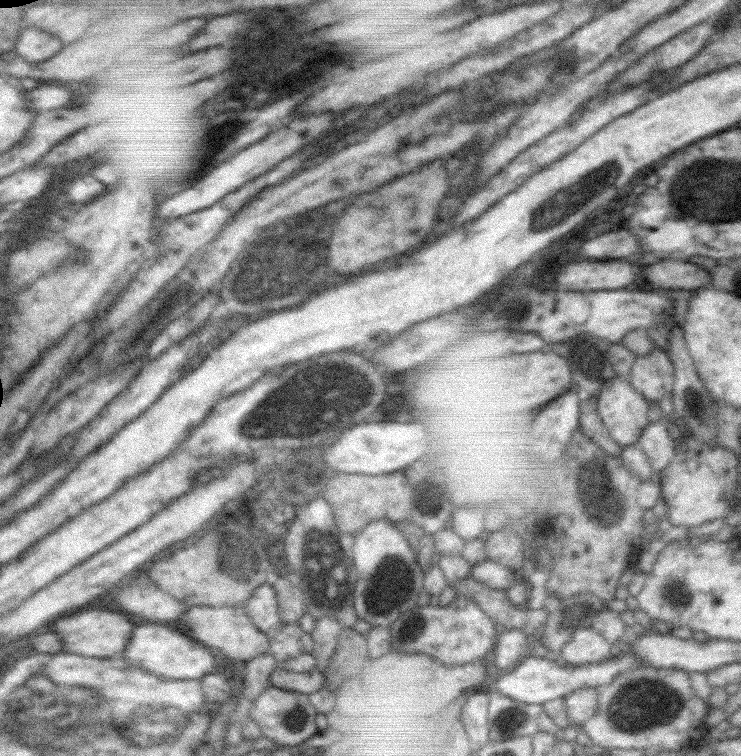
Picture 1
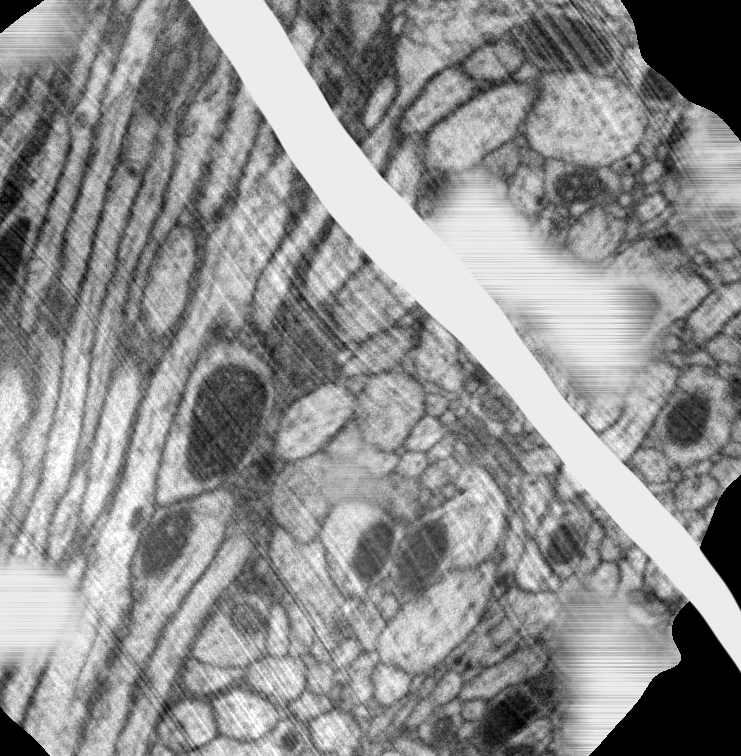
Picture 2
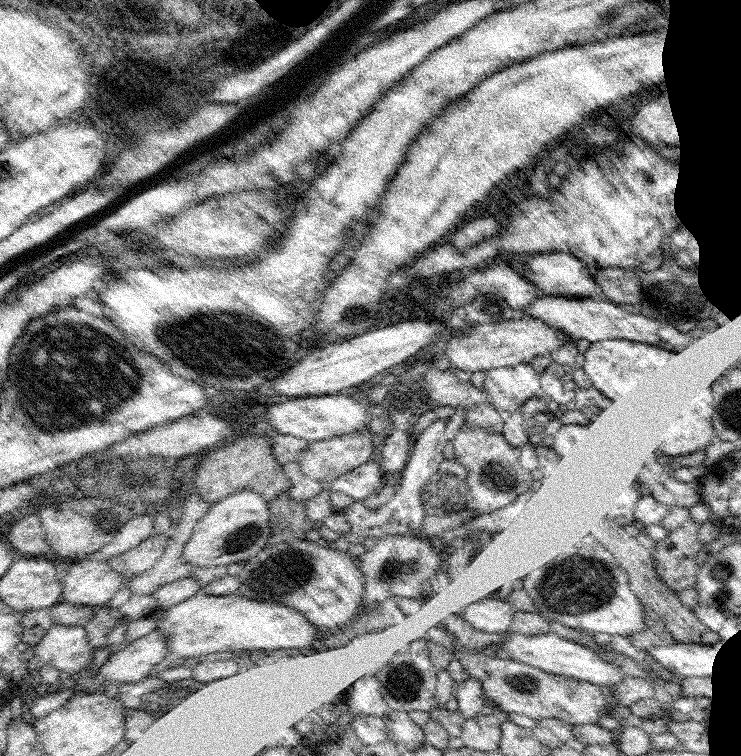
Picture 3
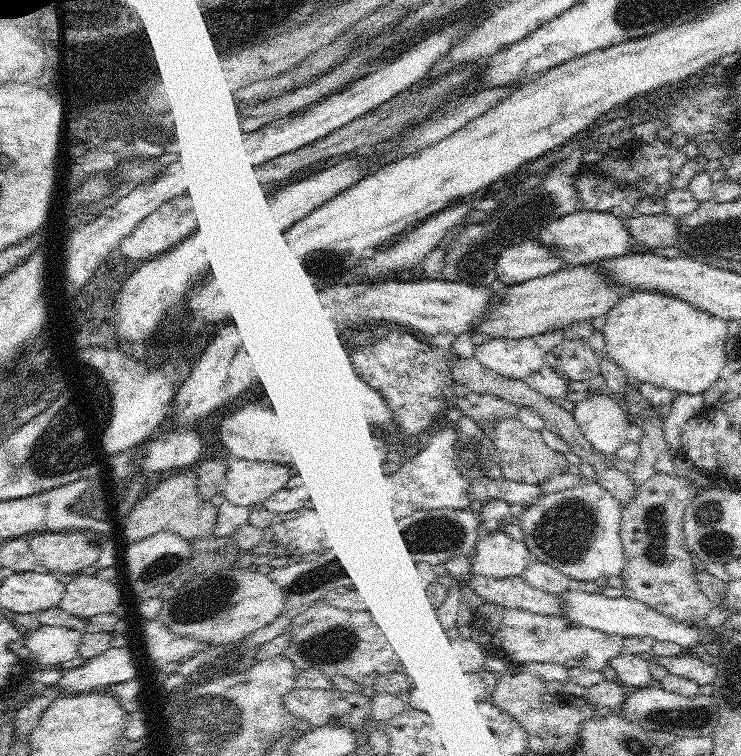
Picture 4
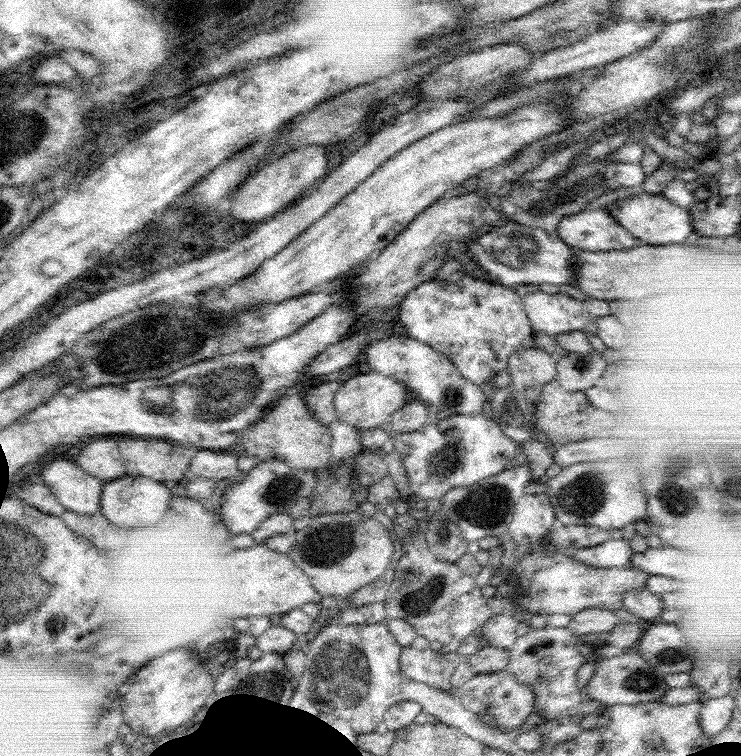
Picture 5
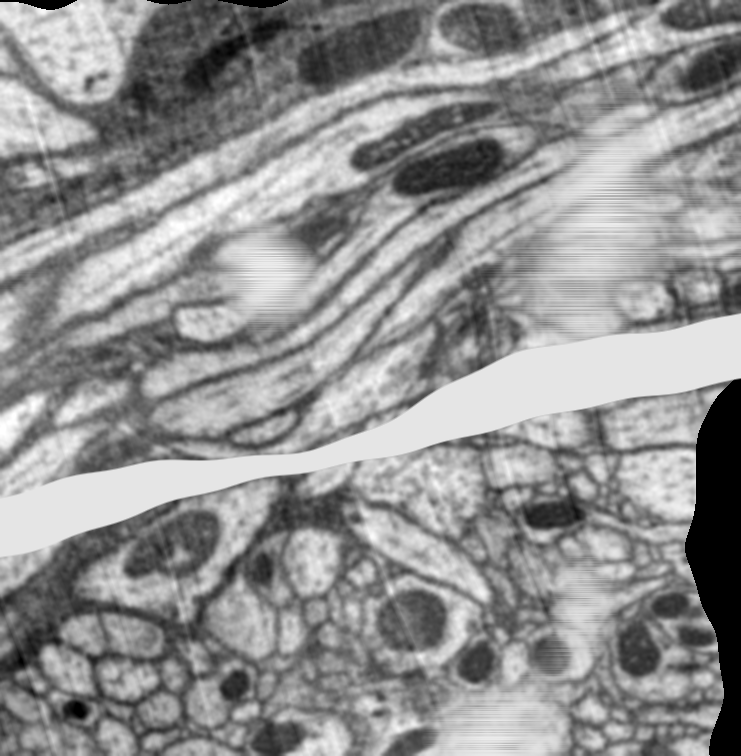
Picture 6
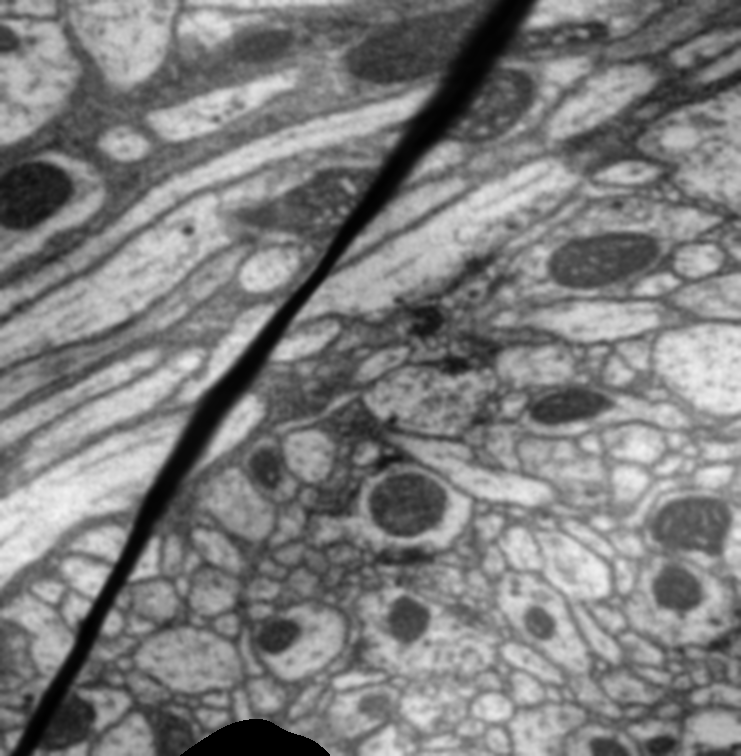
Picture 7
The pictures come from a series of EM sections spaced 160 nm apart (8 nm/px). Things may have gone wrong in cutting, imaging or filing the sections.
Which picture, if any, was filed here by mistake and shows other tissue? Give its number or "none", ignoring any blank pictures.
none

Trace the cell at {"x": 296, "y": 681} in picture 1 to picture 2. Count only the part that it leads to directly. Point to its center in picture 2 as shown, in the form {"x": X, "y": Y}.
{"x": 310, "y": 705}

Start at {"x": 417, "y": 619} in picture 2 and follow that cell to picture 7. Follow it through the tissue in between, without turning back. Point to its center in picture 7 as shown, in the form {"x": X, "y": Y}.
{"x": 183, "y": 661}

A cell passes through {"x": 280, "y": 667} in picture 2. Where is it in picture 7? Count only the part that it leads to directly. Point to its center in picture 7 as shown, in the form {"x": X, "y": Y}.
{"x": 158, "y": 601}

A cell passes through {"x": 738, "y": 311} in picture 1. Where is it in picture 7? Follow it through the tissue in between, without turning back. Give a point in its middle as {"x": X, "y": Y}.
{"x": 727, "y": 368}

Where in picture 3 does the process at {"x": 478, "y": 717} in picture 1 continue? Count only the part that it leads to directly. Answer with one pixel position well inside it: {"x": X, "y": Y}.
{"x": 366, "y": 698}

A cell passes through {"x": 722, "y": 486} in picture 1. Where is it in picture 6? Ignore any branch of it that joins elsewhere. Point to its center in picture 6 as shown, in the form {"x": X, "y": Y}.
{"x": 602, "y": 544}

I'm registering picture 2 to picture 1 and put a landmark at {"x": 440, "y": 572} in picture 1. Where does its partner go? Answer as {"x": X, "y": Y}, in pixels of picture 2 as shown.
{"x": 424, "y": 483}

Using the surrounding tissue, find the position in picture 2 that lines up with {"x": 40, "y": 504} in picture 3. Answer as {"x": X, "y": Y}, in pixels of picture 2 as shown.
{"x": 192, "y": 645}

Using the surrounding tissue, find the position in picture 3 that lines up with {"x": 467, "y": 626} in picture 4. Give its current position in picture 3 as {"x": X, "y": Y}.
{"x": 465, "y": 675}

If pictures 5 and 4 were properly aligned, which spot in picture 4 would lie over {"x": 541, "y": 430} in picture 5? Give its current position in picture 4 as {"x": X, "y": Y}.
{"x": 505, "y": 466}

